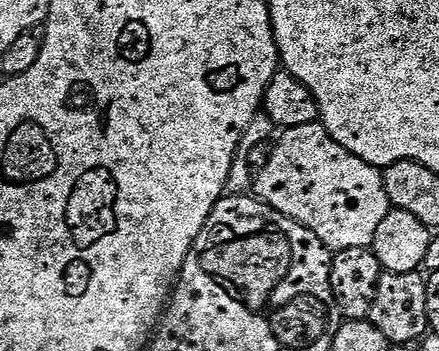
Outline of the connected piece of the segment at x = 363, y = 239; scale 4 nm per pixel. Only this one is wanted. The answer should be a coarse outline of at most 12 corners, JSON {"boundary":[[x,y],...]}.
{"boundary":[[319,122],[283,129],[254,192],[330,250],[371,248],[383,171]]}

